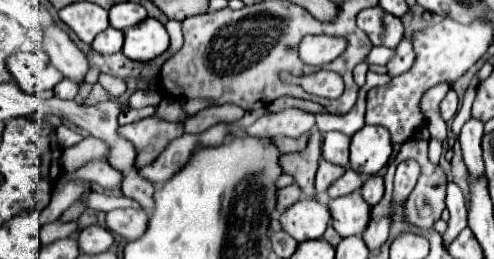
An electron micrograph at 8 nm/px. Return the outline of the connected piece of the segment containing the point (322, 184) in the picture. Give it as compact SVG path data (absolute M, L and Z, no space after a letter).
M321 160L321 162L319 162L317 176L315 176L317 196L319 196L319 198L325 198L325 192L329 190L329 186L331 186L341 174L345 174L345 168L343 168L343 166L335 166L335 164L329 164L327 160Z

